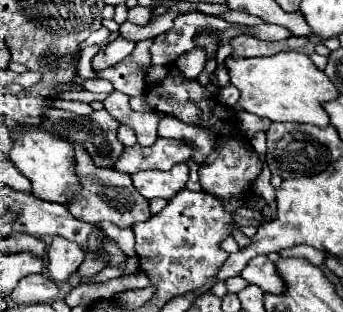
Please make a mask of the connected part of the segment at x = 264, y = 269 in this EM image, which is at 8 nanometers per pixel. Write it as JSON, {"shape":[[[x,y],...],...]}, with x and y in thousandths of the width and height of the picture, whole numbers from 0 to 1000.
{"shape":[[[770,814],[735,827],[723,840],[723,853],[711,853],[700,885],[723,910],[758,917],[758,929],[770,942],[828,942],[834,936],[834,910],[822,897],[822,885],[810,885],[805,853]]]}

